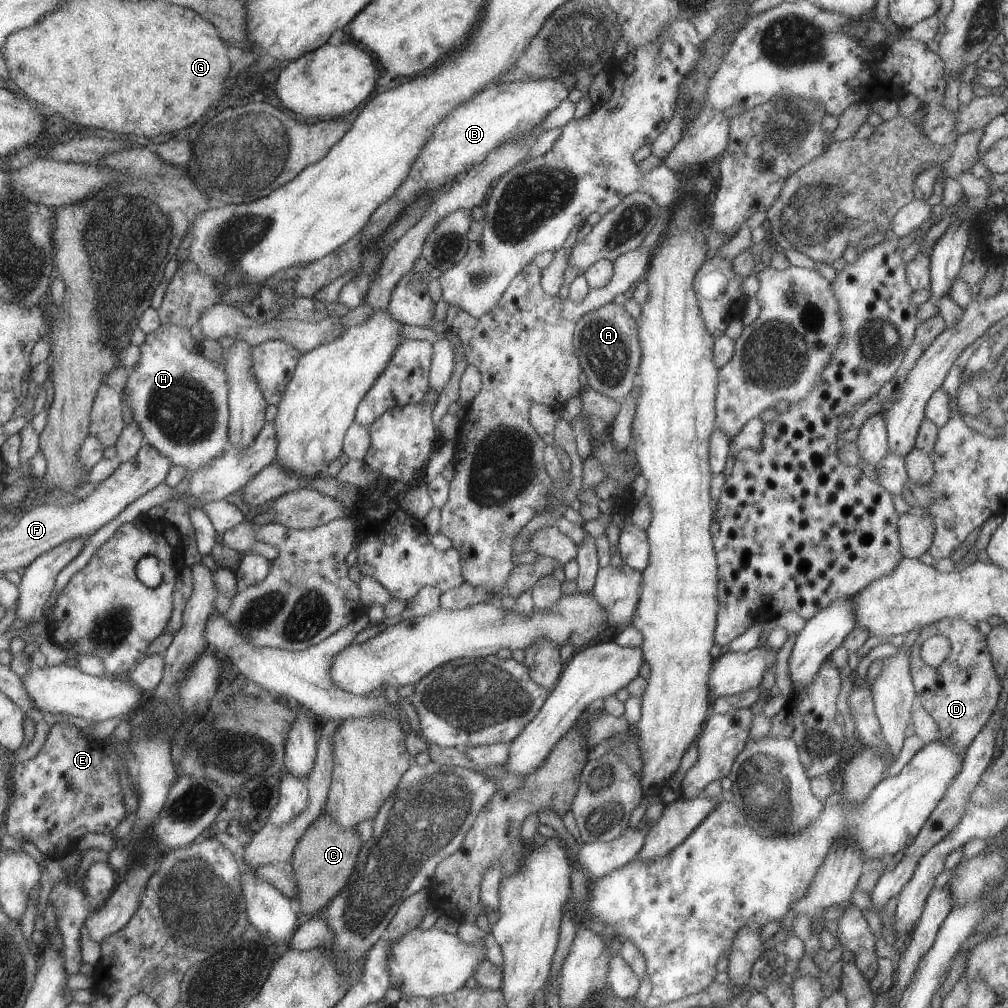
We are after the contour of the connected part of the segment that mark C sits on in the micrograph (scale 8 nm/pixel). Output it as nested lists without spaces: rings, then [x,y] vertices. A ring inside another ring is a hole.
[[[327,814],[320,816],[303,832],[291,854],[291,868],[295,876],[294,903],[303,915],[317,917],[322,909],[349,882],[362,842],[355,829],[341,829]]]

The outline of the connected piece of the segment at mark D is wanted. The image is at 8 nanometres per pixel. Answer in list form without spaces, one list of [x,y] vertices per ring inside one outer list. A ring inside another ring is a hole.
[[[958,617],[943,618],[921,627],[910,647],[910,676],[916,693],[916,705],[923,707],[940,730],[941,737],[937,741],[955,751],[967,749],[996,710],[1001,690],[1001,682],[993,671],[986,646],[986,636],[977,630],[975,624]],[[934,635],[942,635],[950,643],[947,658],[936,668],[925,664],[920,654],[921,644]]]

